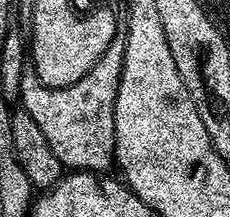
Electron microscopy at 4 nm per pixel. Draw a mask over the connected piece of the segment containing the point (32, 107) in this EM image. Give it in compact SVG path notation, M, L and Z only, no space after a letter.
M112 40L104 54L84 77L64 88L46 86L34 72L25 71L20 84L19 104L38 123L61 166L72 171L103 174L113 168L116 155L114 107L124 66L124 41Z

